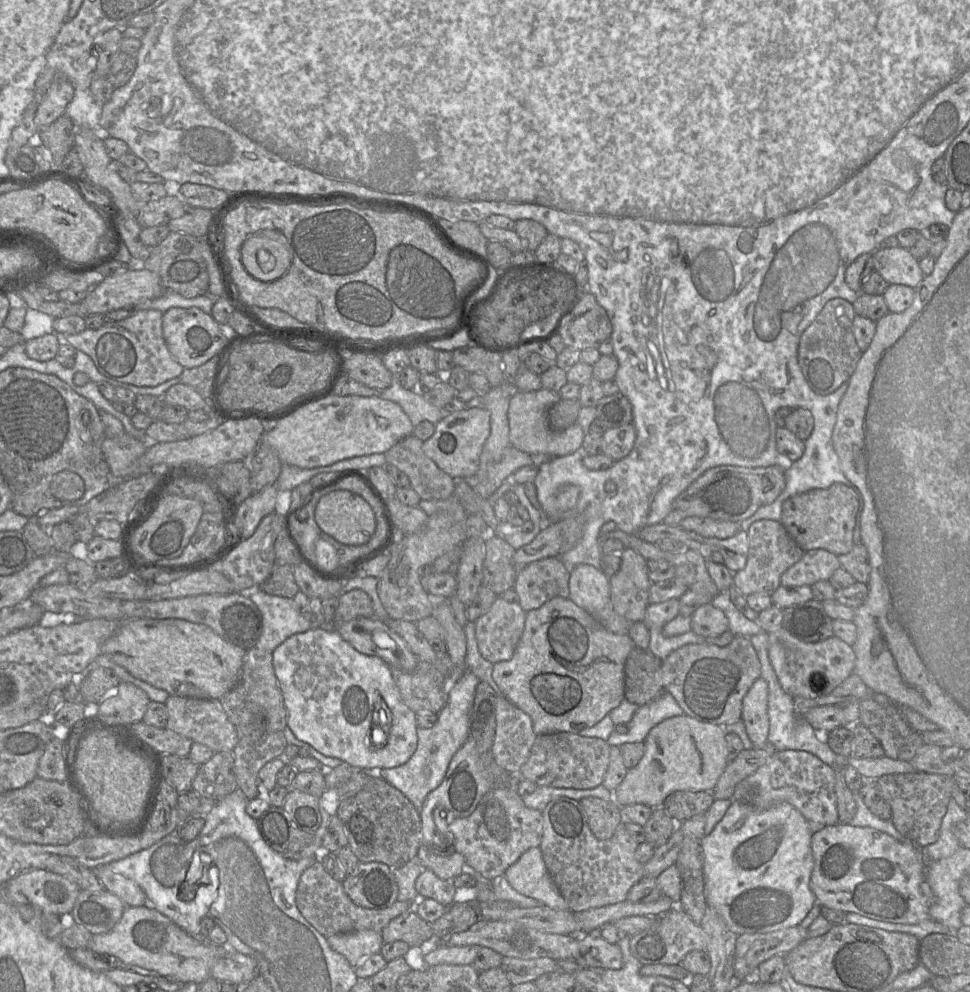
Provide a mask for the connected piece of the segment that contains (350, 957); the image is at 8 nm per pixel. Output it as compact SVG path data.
M373 930L335 934L329 936L327 941L330 947L342 954L353 967L366 957L380 953L384 943L381 932Z

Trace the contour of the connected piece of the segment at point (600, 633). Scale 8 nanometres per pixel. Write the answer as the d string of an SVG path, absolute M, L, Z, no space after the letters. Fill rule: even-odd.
M553 598L540 608L527 612L524 631L514 655L507 661L493 664L492 679L498 686L500 694L531 718L533 731L536 735L552 733L577 734L581 730L590 728L601 721L624 700L625 662L634 647L635 644L628 635L619 635L610 632L569 598Z

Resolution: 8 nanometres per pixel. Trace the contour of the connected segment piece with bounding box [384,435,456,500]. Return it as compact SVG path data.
M408 436L398 442L385 454L387 464L396 466L407 475L412 489L422 500L445 500L454 494L456 480L441 470L422 450L423 441Z

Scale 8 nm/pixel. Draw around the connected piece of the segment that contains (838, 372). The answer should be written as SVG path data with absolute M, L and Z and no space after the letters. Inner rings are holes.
M842 298L831 299L800 337L798 363L807 383L816 394L828 395L834 392L849 381L857 367L862 351L854 337L854 317L852 303Z

